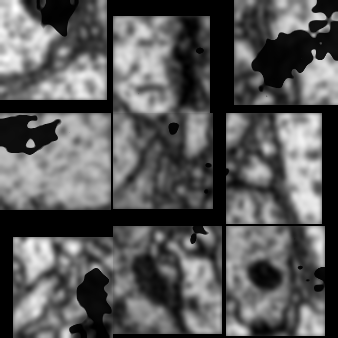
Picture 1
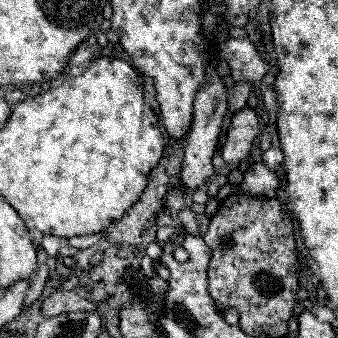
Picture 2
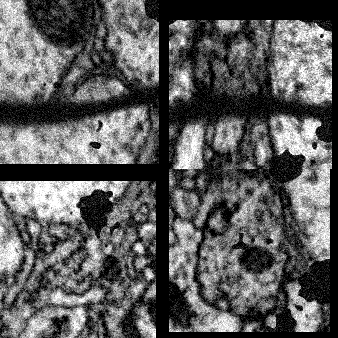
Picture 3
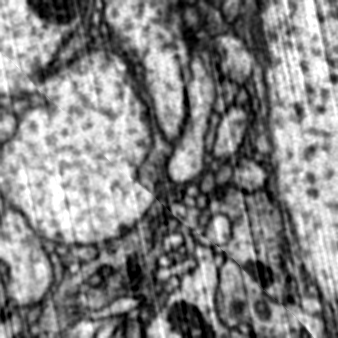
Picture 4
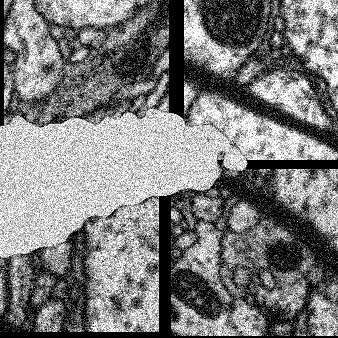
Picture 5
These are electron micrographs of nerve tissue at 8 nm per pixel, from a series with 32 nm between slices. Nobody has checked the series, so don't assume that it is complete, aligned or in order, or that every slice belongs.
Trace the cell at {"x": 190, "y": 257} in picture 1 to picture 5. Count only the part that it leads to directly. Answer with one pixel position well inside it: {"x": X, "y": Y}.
{"x": 191, "y": 299}

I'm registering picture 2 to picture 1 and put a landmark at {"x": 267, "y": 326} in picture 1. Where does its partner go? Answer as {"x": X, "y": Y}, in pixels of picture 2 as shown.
{"x": 269, "y": 335}

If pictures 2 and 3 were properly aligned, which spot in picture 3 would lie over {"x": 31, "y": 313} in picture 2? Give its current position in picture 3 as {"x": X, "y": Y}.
{"x": 15, "y": 306}

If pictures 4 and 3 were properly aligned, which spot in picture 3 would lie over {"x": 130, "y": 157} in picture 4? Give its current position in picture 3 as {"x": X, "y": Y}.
{"x": 129, "y": 144}

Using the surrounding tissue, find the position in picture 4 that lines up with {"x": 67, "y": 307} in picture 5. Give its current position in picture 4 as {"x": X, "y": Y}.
{"x": 249, "y": 116}

